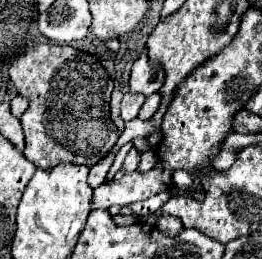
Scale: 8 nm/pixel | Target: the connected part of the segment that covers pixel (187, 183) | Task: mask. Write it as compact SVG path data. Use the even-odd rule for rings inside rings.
M178 169L175 171L173 182L178 189L186 193L191 193L193 190L193 177L183 170Z

